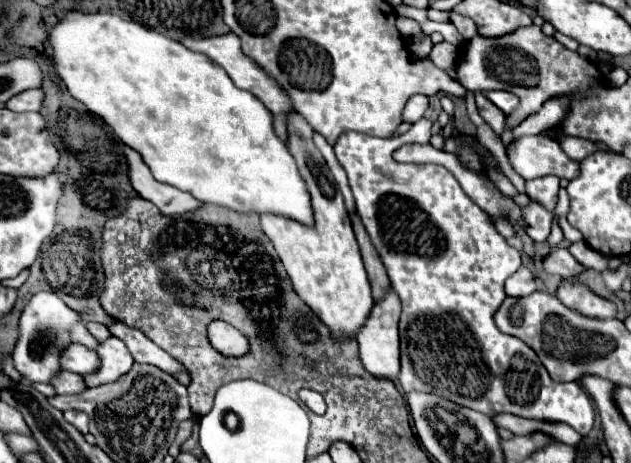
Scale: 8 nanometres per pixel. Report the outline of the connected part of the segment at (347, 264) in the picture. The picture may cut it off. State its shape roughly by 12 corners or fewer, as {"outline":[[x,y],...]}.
{"outline":[[311,125],[287,149],[315,225],[259,215],[297,295],[333,337],[355,337],[373,297],[343,195]]}

